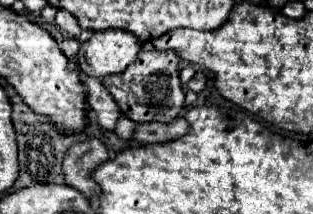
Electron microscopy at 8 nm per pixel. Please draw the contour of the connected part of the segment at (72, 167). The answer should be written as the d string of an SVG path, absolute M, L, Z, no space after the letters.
M88 140L82 144L74 144L64 158L62 172L66 174L66 184L80 190L88 198L100 196L100 186L92 180L92 172L100 166L100 162L108 160L108 150L100 140Z

